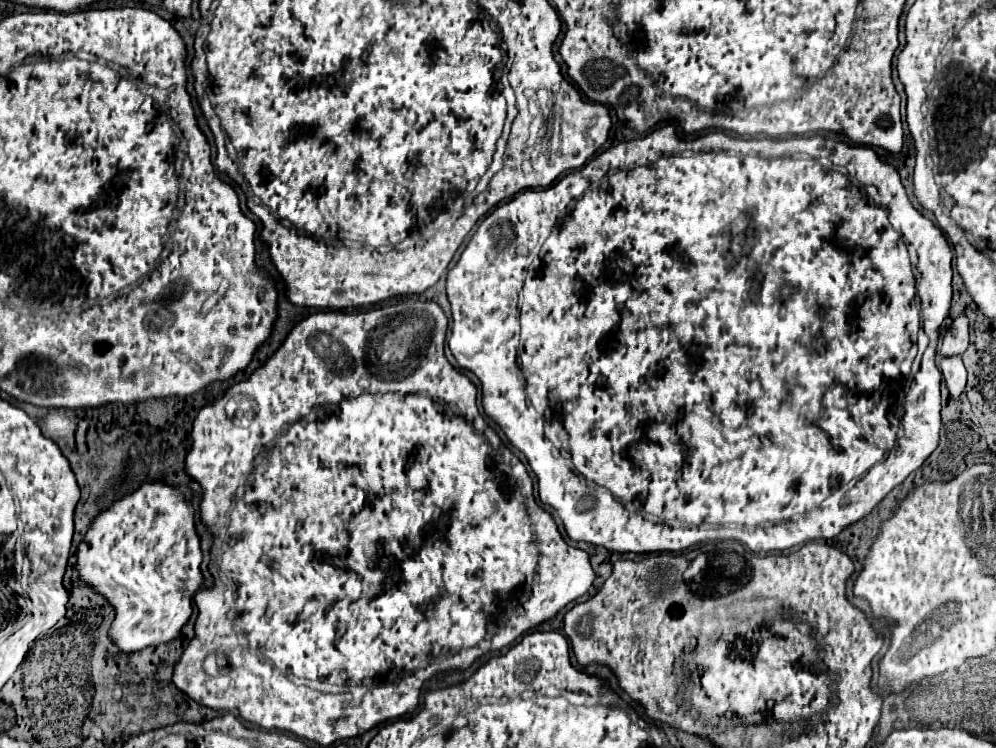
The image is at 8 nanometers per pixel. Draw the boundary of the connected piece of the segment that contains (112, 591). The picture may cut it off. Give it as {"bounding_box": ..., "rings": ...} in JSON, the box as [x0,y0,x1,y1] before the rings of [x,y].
{"bounding_box":[76,480,204,656],"rings":[[[164,480],[144,482],[144,484],[142,484],[140,488],[136,488],[134,492],[130,492],[130,494],[126,494],[126,496],[114,500],[114,502],[110,504],[110,508],[102,510],[102,512],[90,522],[90,526],[88,526],[88,530],[86,530],[86,534],[84,534],[84,538],[82,538],[80,544],[78,544],[78,550],[76,550],[76,572],[78,572],[78,580],[84,578],[82,584],[92,586],[94,592],[100,594],[100,596],[104,596],[104,598],[108,600],[108,604],[114,608],[114,620],[112,620],[112,624],[110,624],[108,638],[112,640],[114,648],[118,648],[118,654],[122,654],[122,656],[130,656],[130,654],[134,654],[134,652],[140,652],[140,650],[148,648],[148,646],[158,646],[158,642],[164,644],[164,642],[170,642],[170,640],[178,638],[180,632],[182,632],[182,628],[186,626],[186,622],[188,622],[190,616],[192,616],[192,598],[194,598],[194,594],[202,588],[204,576],[202,576],[202,570],[200,570],[200,564],[202,564],[202,550],[200,550],[200,536],[198,536],[196,524],[194,524],[194,506],[192,506],[192,500],[186,496],[186,494],[188,494],[186,490],[190,490],[190,488],[188,488],[188,486],[170,486],[170,484],[166,484]]]}

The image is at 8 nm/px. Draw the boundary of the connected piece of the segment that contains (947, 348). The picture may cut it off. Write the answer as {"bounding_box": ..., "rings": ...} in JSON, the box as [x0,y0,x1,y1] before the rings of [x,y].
{"bounding_box":[940,314,968,356],"rings":[[[960,314],[948,326],[948,330],[942,338],[940,354],[954,356],[954,354],[962,354],[966,348],[968,348],[968,318],[964,314]]]}

